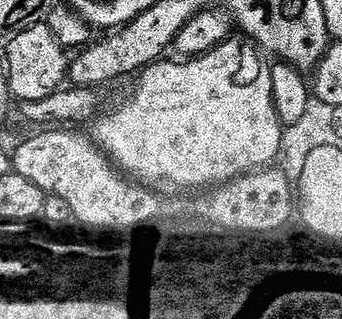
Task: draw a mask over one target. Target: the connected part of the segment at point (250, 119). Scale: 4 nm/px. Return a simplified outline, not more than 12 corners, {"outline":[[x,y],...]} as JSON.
{"outline":[[232,36],[160,60],[93,141],[147,188],[279,157],[271,66]]}

